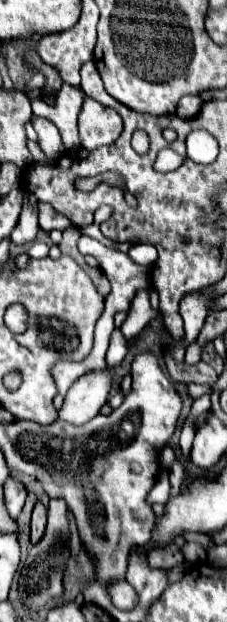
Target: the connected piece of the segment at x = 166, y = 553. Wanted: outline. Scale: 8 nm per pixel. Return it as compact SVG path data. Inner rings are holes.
M156 550L156 552L148 552L148 566L150 568L162 568L168 570L176 564L182 564L184 556L180 550Z

